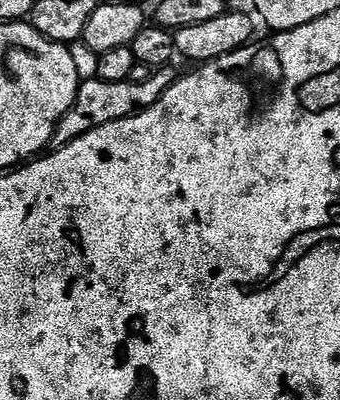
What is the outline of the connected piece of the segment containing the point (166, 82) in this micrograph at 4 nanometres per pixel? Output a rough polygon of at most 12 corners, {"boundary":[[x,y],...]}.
{"boundary":[[179,74],[149,82],[82,82],[57,126],[58,147],[149,110]]}

